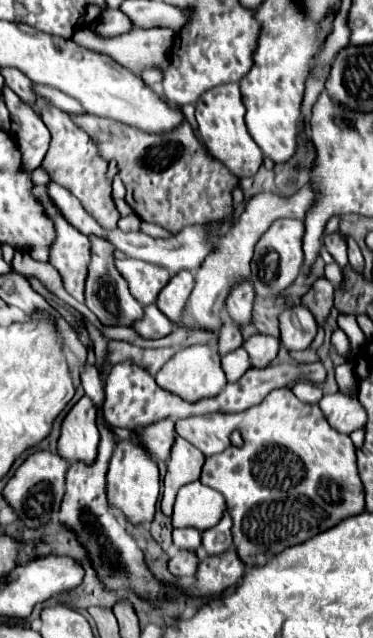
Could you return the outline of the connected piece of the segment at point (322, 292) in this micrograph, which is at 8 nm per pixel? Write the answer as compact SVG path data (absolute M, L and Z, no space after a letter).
M319 277L319 279L311 285L311 289L303 295L303 299L301 299L301 301L315 313L315 317L317 317L318 331L310 345L311 349L317 350L323 344L323 319L327 317L329 309L333 307L333 291L335 291L335 289L333 289L333 285L329 283L329 279Z

